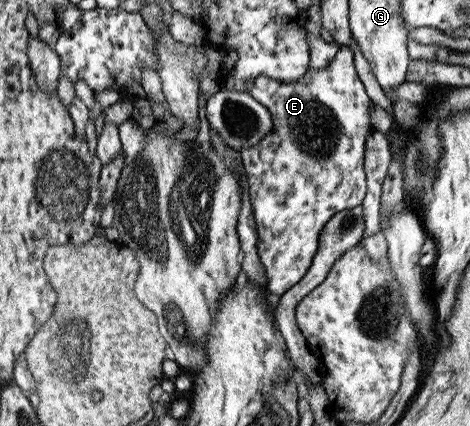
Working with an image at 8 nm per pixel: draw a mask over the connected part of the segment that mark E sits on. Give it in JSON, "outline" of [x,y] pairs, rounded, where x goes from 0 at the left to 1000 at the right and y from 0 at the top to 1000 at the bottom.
{"outline":[[[723,110],[700,157],[662,160],[634,188],[600,192],[553,176],[523,204],[551,244],[572,254],[579,305],[538,345],[511,350],[515,392],[532,434],[540,516],[549,547],[547,580],[555,617],[570,655],[572,688],[604,690],[653,641],[666,601],[679,585],[679,549],[700,512],[719,495],[760,486],[781,453],[774,354],[781,315],[791,305],[789,230],[755,164],[751,120]]]}

